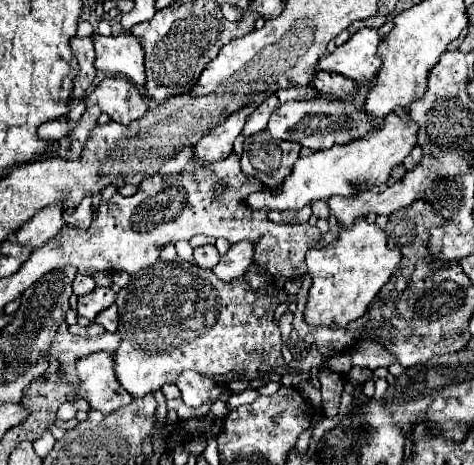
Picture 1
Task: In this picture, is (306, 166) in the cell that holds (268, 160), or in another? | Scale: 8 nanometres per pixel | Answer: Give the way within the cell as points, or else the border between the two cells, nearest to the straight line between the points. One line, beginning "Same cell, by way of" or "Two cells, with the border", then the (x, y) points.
Two cells, with the border (265, 188), (275, 189), (279, 187), (282, 181), (292, 172), (294, 163), (299, 159), (299, 156)

